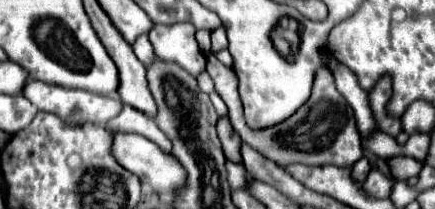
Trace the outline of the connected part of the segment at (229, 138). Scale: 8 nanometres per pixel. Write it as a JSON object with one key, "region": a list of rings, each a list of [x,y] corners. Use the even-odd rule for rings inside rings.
{"region":[[[227,117],[219,119],[217,133],[219,133],[219,139],[223,143],[225,157],[229,161],[233,161],[233,163],[243,163],[243,159],[241,159],[241,137],[233,131],[233,127],[231,127],[231,123],[229,123]]]}

